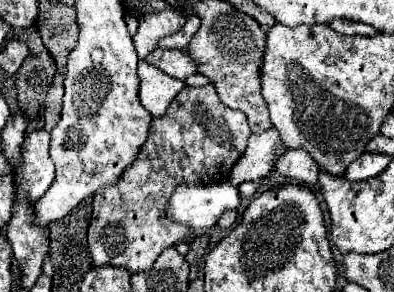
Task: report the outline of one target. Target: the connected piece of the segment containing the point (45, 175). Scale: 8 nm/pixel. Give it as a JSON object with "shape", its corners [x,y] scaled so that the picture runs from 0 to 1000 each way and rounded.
{"shape":[[[86,445],[51,500],[51,568],[41,582],[51,644],[71,664],[71,685],[96,685],[132,630],[137,562],[122,534],[127,459],[117,445]]]}

